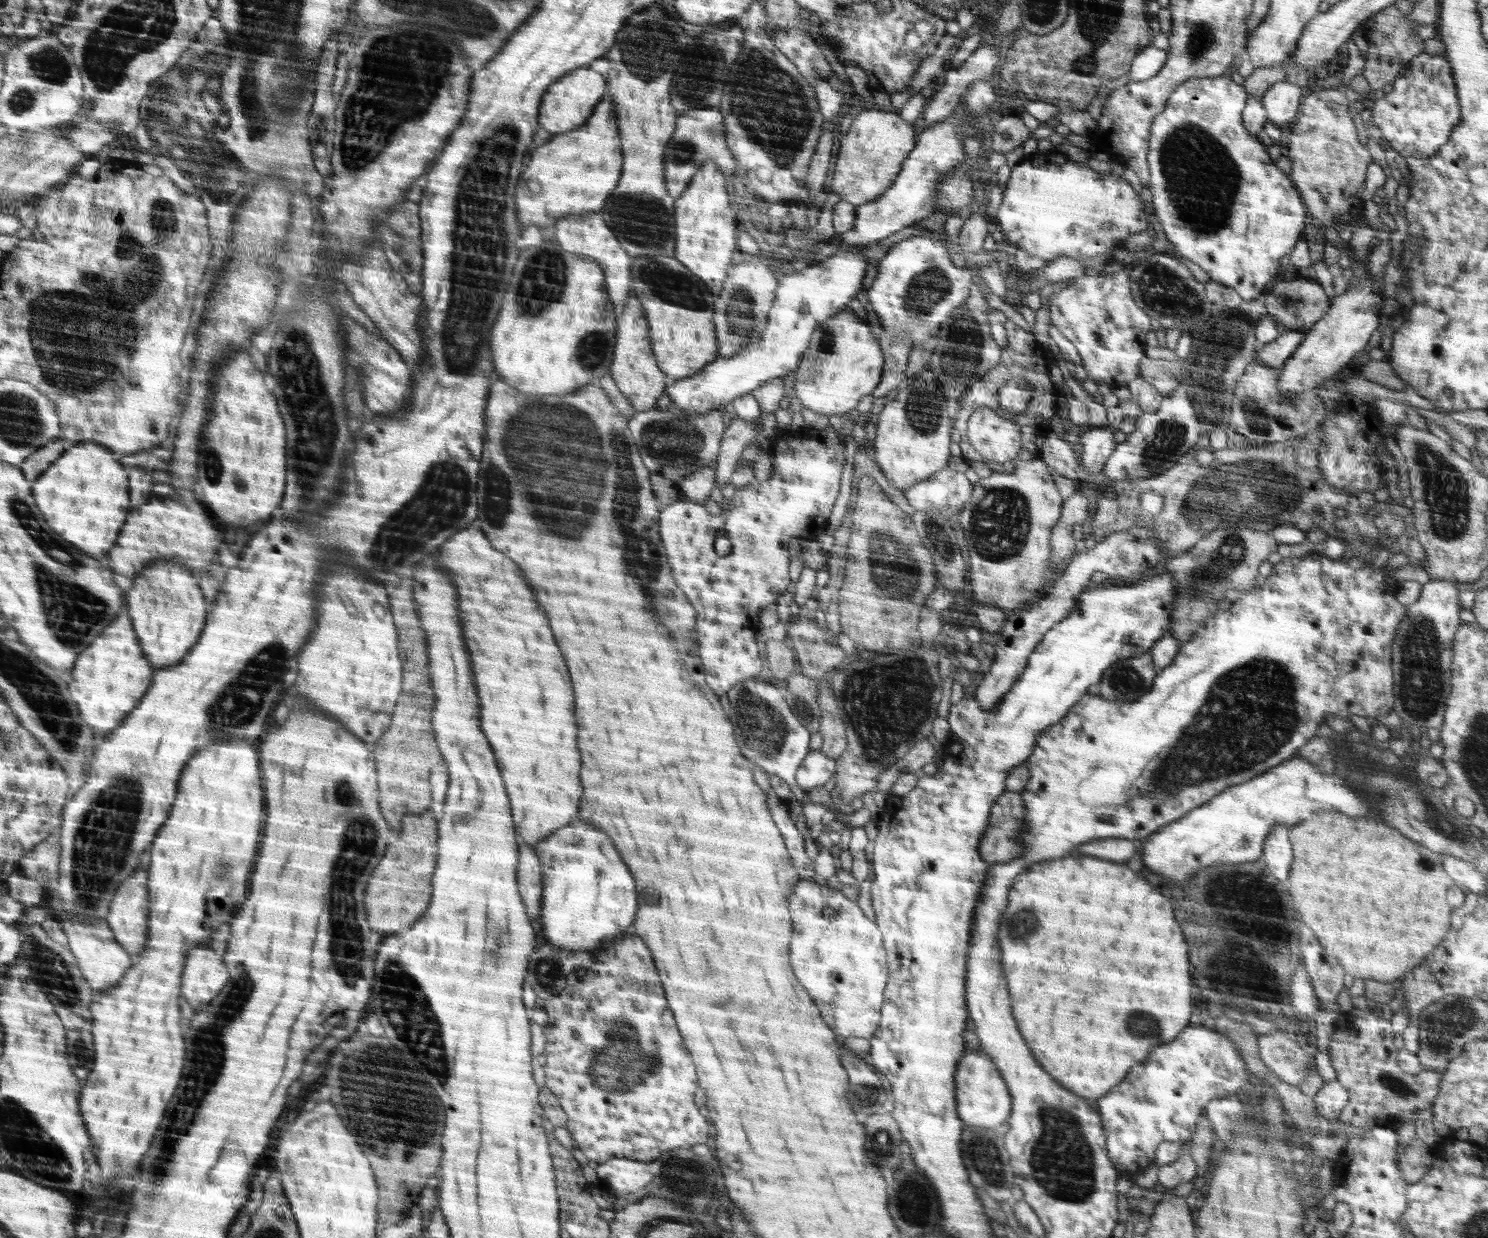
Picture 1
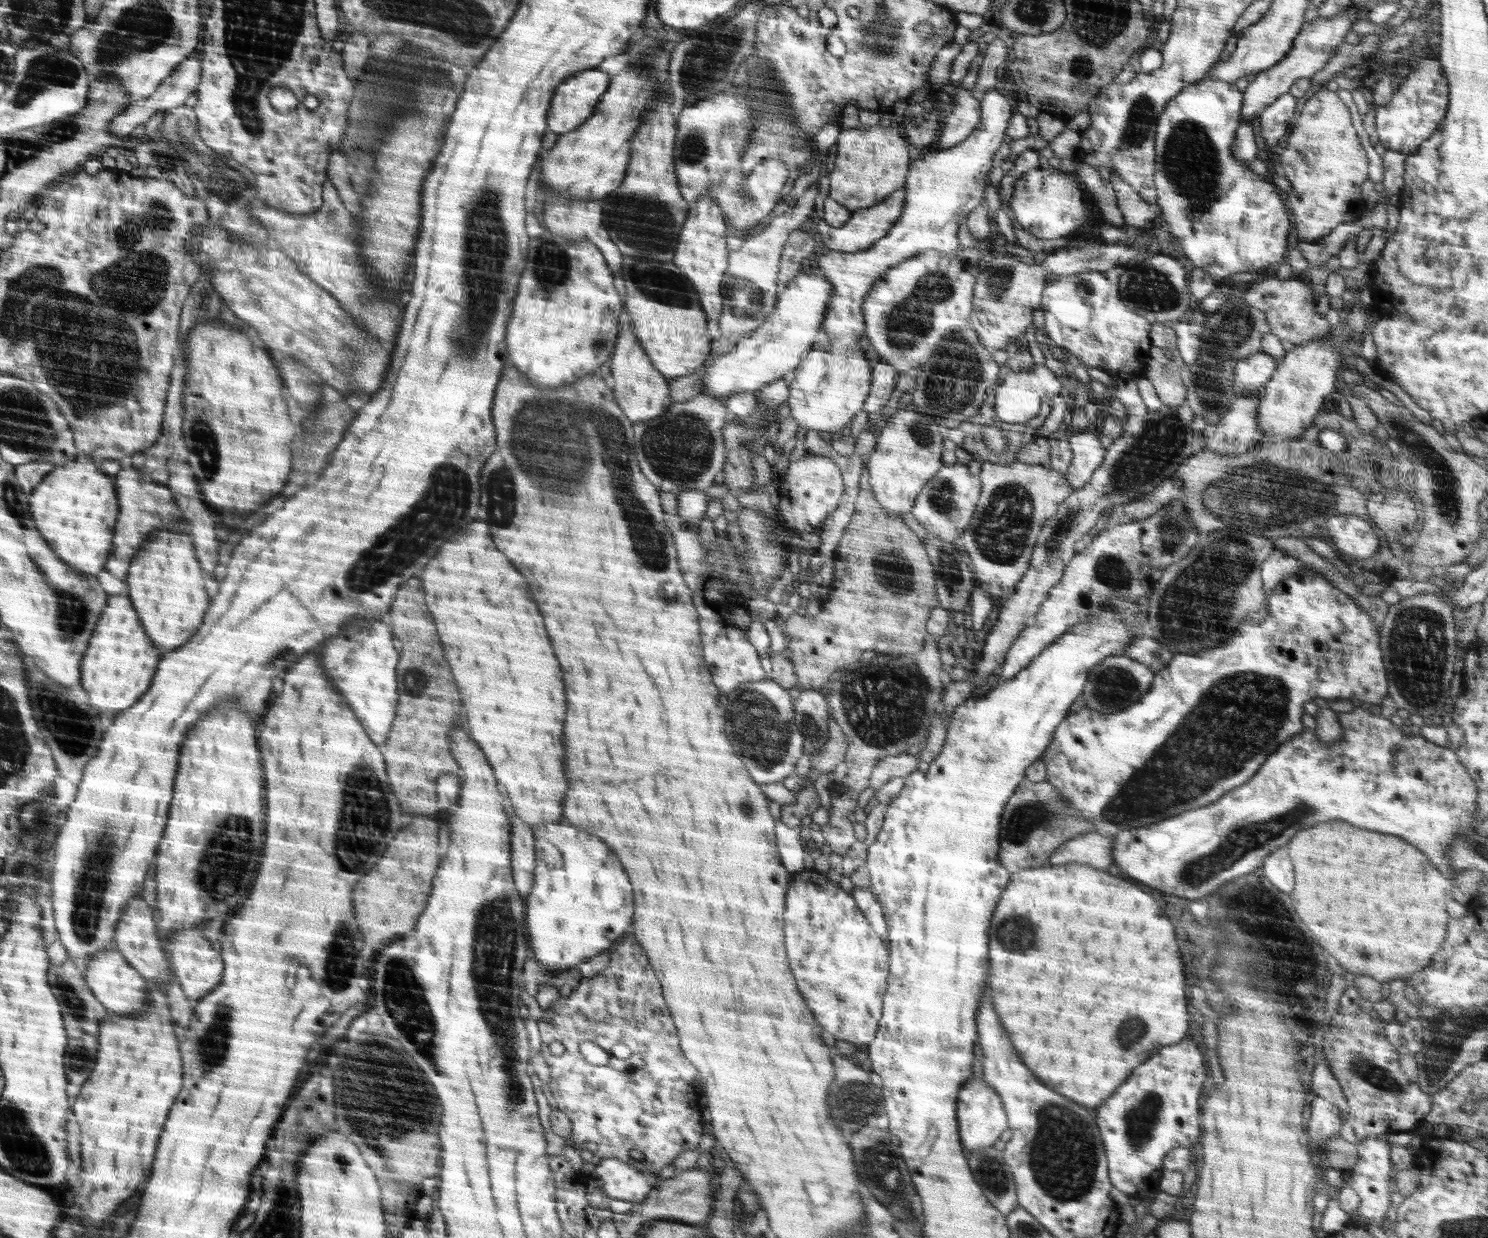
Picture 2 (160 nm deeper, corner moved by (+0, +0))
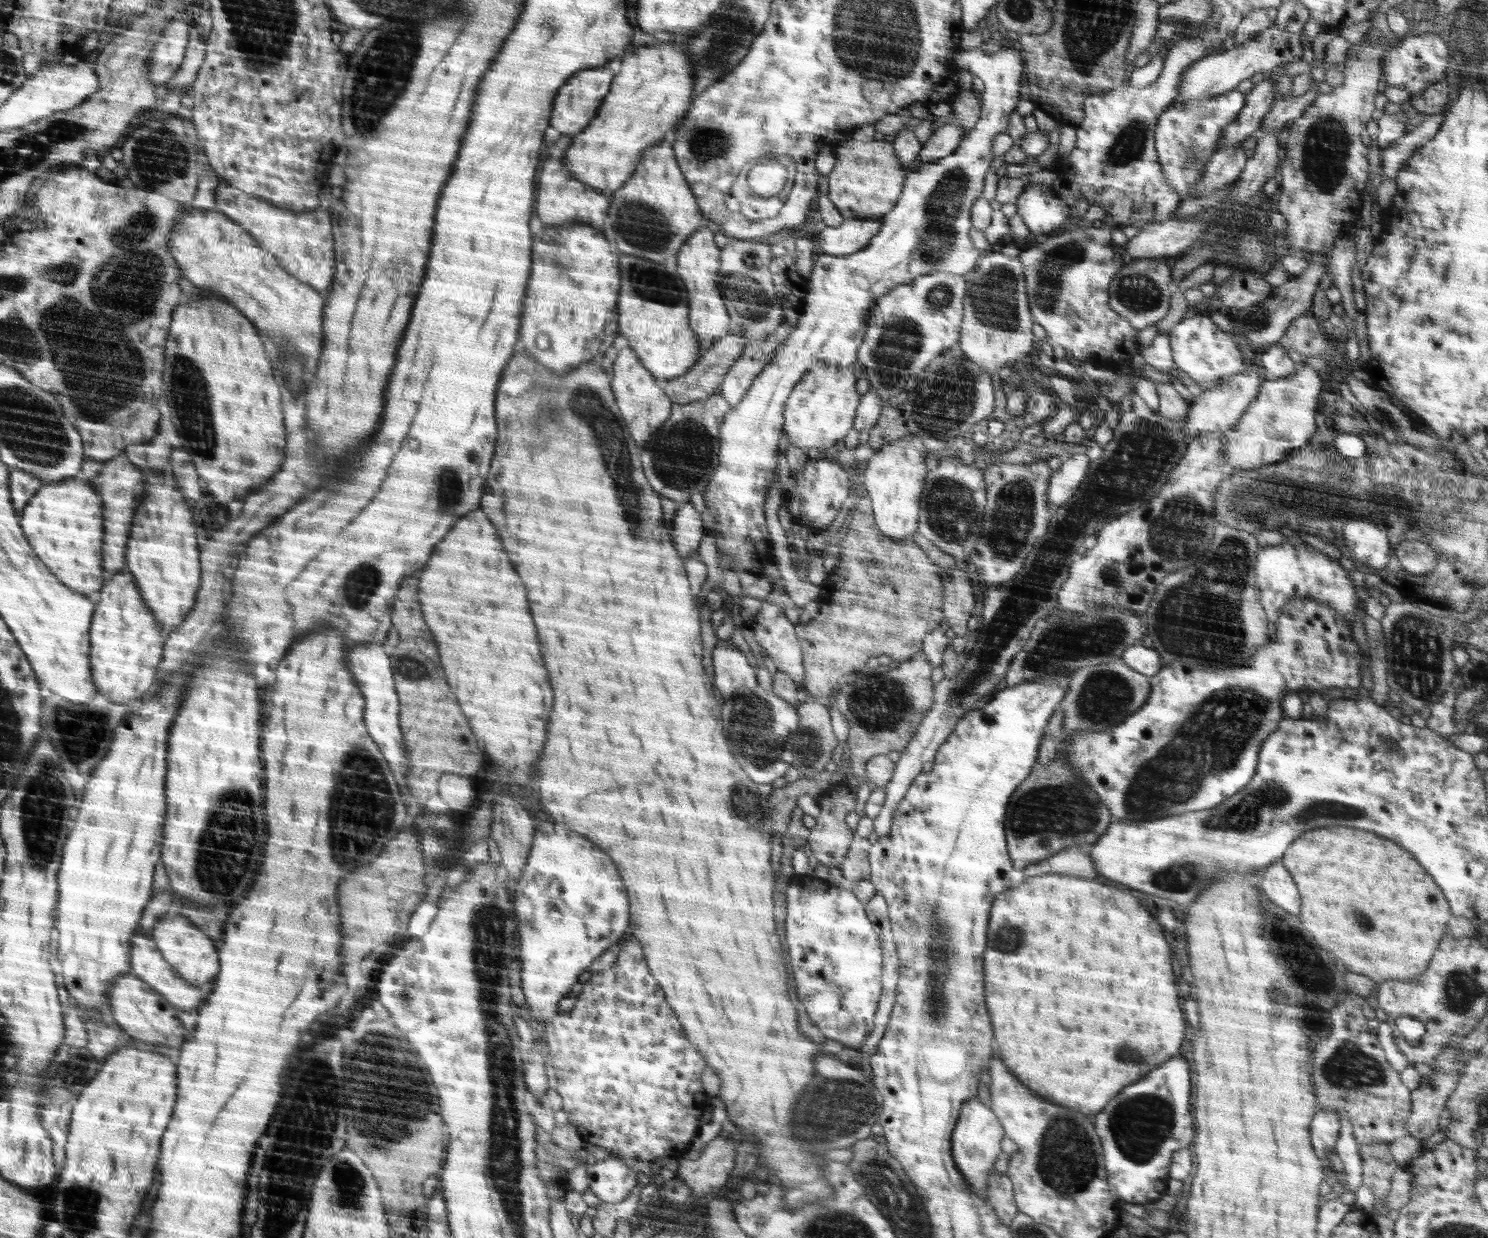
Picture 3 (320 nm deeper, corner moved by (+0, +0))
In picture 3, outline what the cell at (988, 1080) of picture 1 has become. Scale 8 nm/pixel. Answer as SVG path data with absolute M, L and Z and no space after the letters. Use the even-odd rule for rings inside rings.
M971 1098L965 1102L960 1116L960 1126L955 1127L956 1138L951 1138L951 1153L956 1154L955 1165L960 1166L968 1187L972 1187L976 1195L987 1197L986 1179L991 1170L996 1170L1000 1154L1004 1154L1004 1138L1008 1138L1006 1130L991 1107L979 1098Z

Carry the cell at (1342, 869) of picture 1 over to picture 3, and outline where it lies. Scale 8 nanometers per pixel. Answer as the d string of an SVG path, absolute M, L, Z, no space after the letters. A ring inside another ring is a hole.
M1320 828L1320 830L1310 830L1306 834L1302 834L1296 842L1292 842L1292 846L1288 846L1286 854L1282 856L1282 864L1286 866L1286 870L1292 874L1292 878L1296 880L1298 892L1302 896L1302 908L1300 908L1300 920L1304 924L1304 928L1312 934L1312 938L1316 940L1318 946L1326 948L1328 952L1332 952L1338 960L1342 960L1346 964L1346 968L1350 972L1368 976L1368 978L1381 983L1388 980L1396 981L1413 981L1418 974L1422 974L1433 957L1434 950L1438 948L1442 937L1446 933L1446 926L1450 920L1451 912L1449 902L1446 900L1442 889L1434 882L1434 879L1420 866L1416 857L1408 854L1408 850L1396 846L1392 840L1380 838L1376 834L1368 834L1362 830L1352 830L1352 828Z

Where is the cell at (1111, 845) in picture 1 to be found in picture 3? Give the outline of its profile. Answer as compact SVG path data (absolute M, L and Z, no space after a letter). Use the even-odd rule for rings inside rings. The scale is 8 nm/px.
M1069 846L1058 854L1053 854L1046 860L1031 864L1022 869L1020 874L1024 880L1028 876L1042 876L1044 874L1069 874L1082 878L1095 878L1096 872L1093 860L1089 857L1089 848Z

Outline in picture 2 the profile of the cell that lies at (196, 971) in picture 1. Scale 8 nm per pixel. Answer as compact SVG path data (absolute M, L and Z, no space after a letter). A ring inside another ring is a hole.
M199 928L175 930L175 933L167 938L164 951L174 970L175 980L188 998L204 998L212 988L215 989L223 981L226 963L220 958L220 950L212 948L212 944L206 938L202 938Z

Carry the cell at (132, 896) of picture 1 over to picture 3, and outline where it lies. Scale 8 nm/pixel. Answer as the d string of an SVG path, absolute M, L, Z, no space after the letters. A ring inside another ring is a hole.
M136 932L132 938L131 949L131 972L144 983L148 983L154 987L156 991L164 995L172 1006L179 1007L180 1010L195 1010L199 1006L203 1006L207 1002L207 998L211 996L211 990L215 988L214 981L200 986L186 982L179 973L174 969L171 963L166 962L163 953L158 949L155 939L145 932Z

